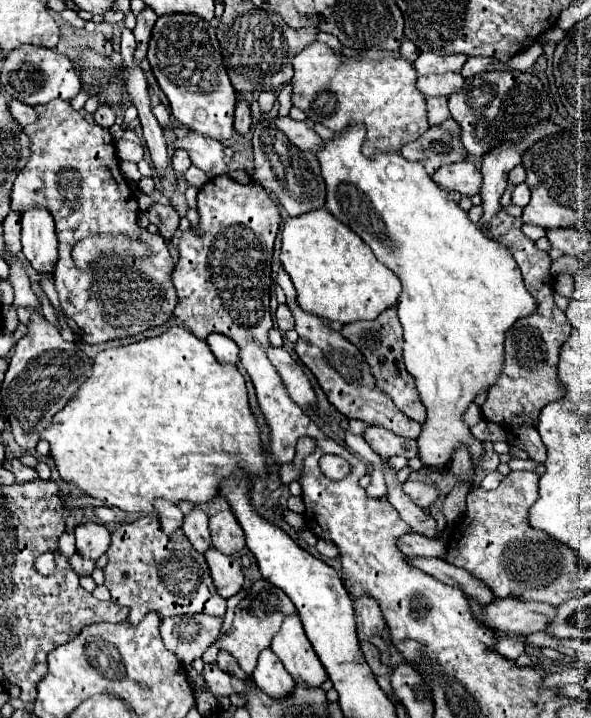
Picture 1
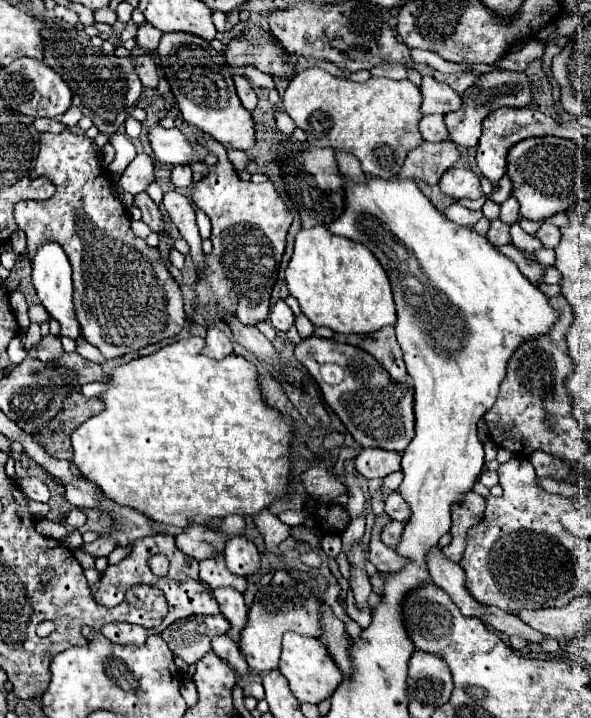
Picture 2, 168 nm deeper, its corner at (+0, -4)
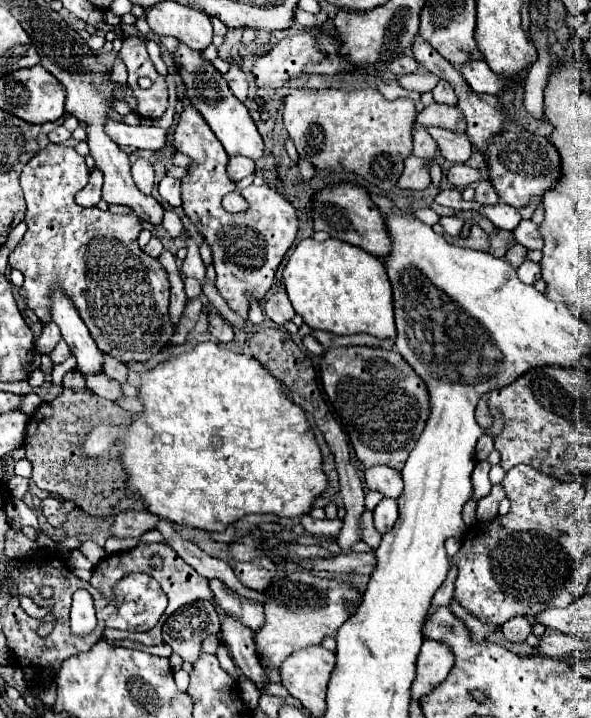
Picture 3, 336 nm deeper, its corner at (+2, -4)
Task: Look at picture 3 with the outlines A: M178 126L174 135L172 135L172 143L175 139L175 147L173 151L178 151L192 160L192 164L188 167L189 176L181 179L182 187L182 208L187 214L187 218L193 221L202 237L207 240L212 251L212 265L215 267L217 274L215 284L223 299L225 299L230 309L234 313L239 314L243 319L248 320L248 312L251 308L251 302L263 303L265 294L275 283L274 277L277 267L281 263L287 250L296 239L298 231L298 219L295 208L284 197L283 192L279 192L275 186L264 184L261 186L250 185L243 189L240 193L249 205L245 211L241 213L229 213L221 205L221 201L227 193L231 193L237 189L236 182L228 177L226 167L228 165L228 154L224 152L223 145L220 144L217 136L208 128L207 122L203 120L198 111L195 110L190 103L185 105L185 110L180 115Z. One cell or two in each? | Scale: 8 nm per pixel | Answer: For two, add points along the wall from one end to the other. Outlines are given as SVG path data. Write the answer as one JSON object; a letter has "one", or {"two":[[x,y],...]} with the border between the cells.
{"A":"one"}

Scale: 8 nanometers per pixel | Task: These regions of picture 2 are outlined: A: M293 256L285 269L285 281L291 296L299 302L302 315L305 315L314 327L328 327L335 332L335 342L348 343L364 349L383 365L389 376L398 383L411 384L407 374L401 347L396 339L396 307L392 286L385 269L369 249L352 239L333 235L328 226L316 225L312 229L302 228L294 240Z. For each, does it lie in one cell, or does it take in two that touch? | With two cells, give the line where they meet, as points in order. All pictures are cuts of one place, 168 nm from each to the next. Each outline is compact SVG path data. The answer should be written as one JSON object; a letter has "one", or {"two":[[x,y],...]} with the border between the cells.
{"A":{"two":[[393,326],[382,326],[373,332],[366,333],[344,334],[335,332]]}}

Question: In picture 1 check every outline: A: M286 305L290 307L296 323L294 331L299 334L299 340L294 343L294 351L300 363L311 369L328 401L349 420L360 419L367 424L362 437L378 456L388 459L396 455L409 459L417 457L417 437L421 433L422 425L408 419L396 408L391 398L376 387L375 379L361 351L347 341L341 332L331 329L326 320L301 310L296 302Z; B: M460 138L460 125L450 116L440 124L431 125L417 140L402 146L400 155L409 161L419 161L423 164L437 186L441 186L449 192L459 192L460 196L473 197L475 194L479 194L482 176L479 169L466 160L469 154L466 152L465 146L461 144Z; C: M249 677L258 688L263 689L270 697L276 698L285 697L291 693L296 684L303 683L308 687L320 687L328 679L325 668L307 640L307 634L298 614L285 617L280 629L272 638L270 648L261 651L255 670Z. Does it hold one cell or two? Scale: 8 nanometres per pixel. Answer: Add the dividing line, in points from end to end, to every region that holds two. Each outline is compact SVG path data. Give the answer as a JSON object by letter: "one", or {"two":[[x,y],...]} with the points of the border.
{"A":{"two":[[367,424],[382,425],[400,436],[416,439]]},"B":{"two":[[465,160],[444,164],[432,176]]},"C":{"two":[[270,648],[283,666],[296,683]]}}

